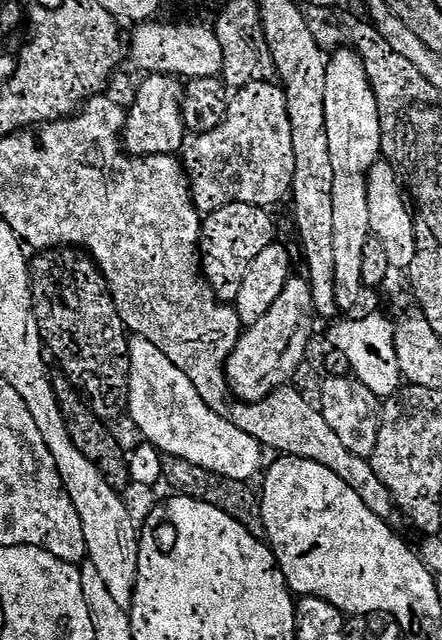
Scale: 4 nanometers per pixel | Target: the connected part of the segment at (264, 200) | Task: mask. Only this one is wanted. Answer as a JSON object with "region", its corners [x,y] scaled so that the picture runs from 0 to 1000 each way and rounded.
{"region":[[[622,127],[568,130],[532,148],[509,191],[432,223],[439,277],[430,289],[446,328],[477,331],[511,319],[624,325],[658,305],[667,234],[649,166],[649,150]]]}

